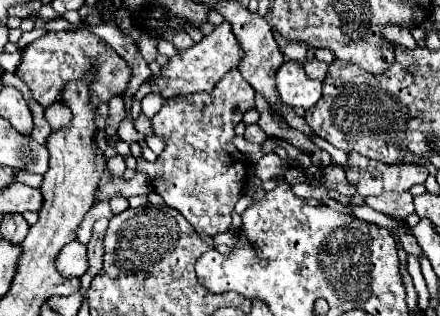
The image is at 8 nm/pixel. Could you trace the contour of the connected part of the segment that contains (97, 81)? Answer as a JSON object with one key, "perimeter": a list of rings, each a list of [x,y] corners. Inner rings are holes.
{"perimeter":[[[86,25],[82,29],[70,31],[50,31],[44,37],[32,41],[22,49],[22,63],[16,69],[16,75],[28,85],[32,99],[40,103],[44,109],[62,101],[62,91],[66,83],[82,79],[84,75],[92,75],[90,81],[90,103],[94,107],[108,103],[116,95],[124,95],[128,81],[132,77],[130,65],[98,35],[94,35]]]}

